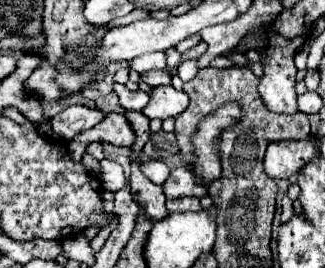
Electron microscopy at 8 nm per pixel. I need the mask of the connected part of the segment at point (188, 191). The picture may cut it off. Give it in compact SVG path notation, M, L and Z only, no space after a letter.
M172 169L168 181L164 183L164 195L166 199L178 199L178 197L204 197L208 193L208 187L200 187L196 183L196 177L192 175L192 169Z

